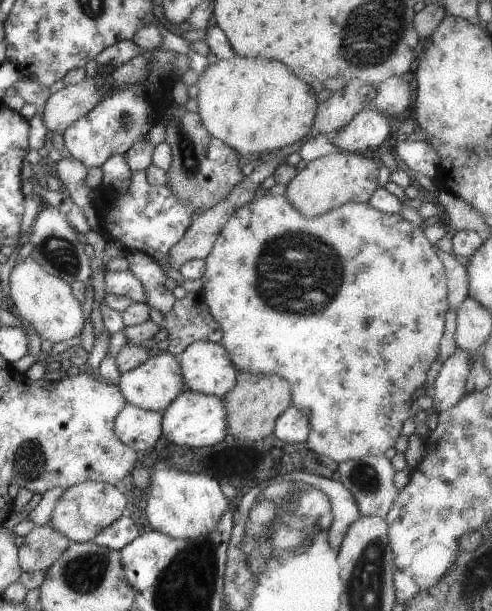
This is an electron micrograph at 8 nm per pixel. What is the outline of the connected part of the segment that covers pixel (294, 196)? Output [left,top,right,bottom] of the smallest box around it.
[285,151,379,218]

